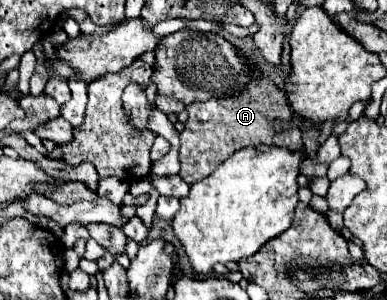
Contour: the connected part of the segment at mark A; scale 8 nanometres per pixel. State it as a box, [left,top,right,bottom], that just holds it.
[179,76,303,184]

